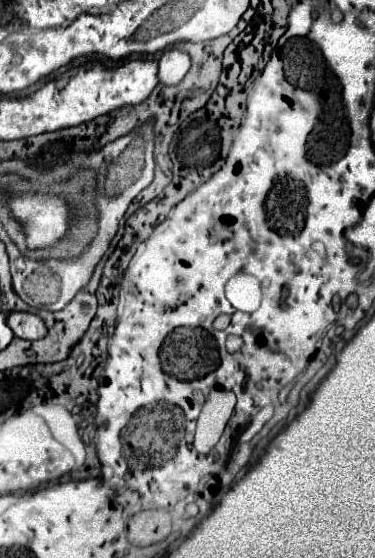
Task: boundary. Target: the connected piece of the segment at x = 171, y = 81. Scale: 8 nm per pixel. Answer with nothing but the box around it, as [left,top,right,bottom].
[157,49,191,87]

